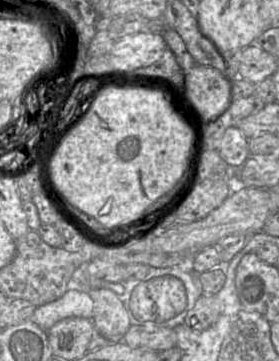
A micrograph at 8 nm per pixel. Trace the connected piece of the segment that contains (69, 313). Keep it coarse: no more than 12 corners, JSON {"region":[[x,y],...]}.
{"region":[[69,289],[29,320],[47,331],[66,318],[91,318],[93,300]]}

